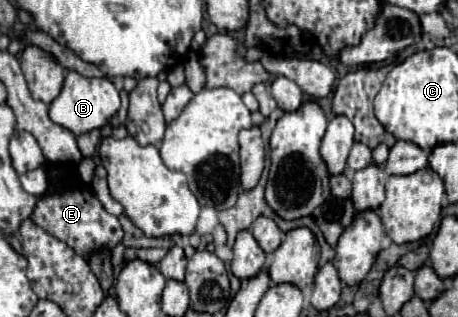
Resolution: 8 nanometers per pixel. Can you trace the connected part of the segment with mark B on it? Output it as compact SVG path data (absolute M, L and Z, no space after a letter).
M69 71L59 97L49 105L49 117L53 123L69 129L73 135L79 137L93 129L105 127L109 119L119 111L119 107L121 107L119 91L113 87L113 83L107 77L87 79L75 71Z

